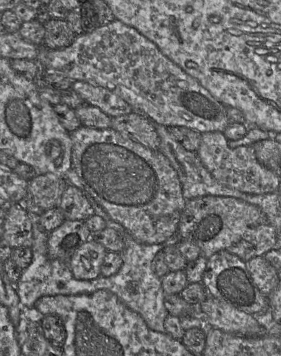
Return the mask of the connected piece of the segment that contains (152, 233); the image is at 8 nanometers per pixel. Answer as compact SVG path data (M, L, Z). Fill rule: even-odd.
M81 125L70 132L71 165L85 189L104 212L120 224L140 244L161 244L178 233L179 221L187 200L181 182L169 160L158 150L145 147L111 129L94 129Z

